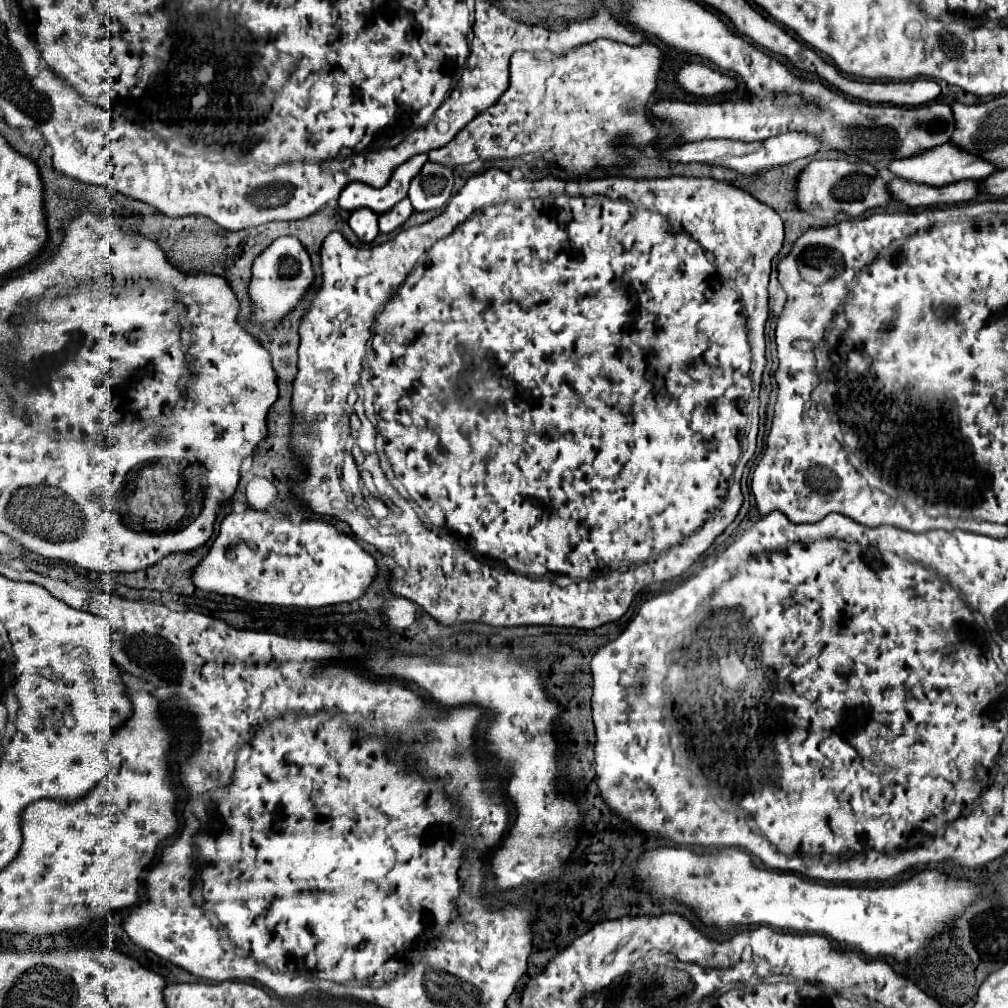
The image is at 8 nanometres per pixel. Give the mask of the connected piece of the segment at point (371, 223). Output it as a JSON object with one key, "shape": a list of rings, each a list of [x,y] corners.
{"shape":[[[357,209],[349,217],[349,227],[355,231],[355,235],[363,243],[371,243],[377,237],[377,233],[379,233],[377,213],[373,213],[371,209]]]}

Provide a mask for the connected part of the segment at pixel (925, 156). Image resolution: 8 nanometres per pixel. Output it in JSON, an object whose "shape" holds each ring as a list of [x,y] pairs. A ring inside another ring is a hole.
{"shape":[[[945,143],[939,145],[935,149],[927,149],[915,157],[907,157],[903,161],[893,161],[889,165],[889,171],[901,179],[907,181],[917,181],[917,183],[927,183],[927,185],[947,185],[947,183],[955,183],[955,181],[965,181],[965,179],[977,179],[981,181],[983,177],[989,177],[991,173],[999,171],[995,169],[995,165],[991,165],[989,161],[983,161],[981,157],[975,157],[973,153],[963,153],[963,149],[959,149],[957,145]]]}

